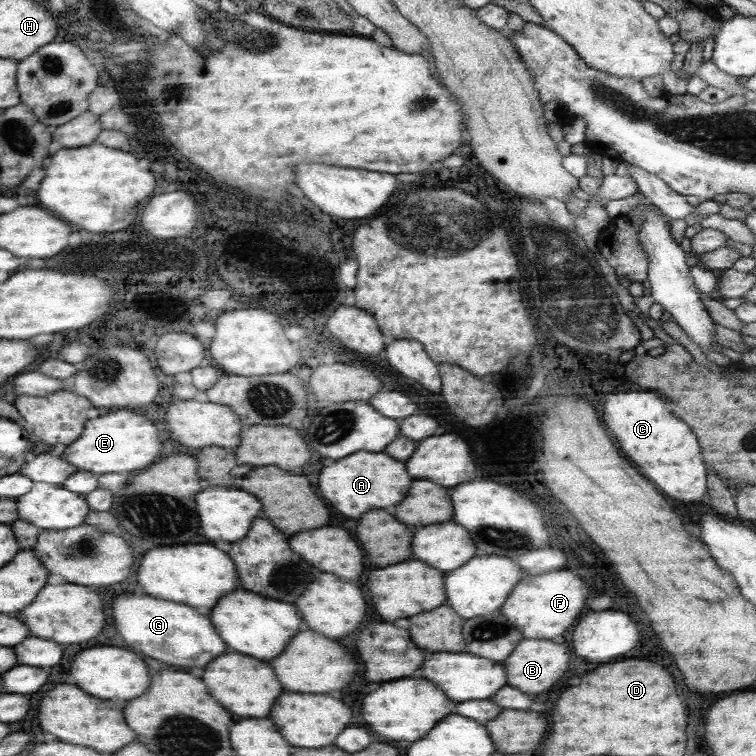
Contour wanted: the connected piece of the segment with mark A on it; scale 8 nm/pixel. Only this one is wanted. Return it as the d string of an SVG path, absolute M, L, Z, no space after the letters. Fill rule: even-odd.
M356 452L356 456L346 456L332 466L322 468L318 488L320 496L328 500L340 514L348 518L360 518L364 512L372 508L384 508L388 512L394 510L400 500L404 500L408 488L412 484L412 476L406 470L406 464L394 460L384 452Z

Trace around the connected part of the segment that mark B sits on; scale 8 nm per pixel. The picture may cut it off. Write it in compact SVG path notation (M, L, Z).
M524 638L512 656L504 662L504 668L508 668L508 684L526 692L526 694L540 694L548 692L550 686L554 686L568 670L570 664L570 648L566 644L556 644L552 640L528 640Z

